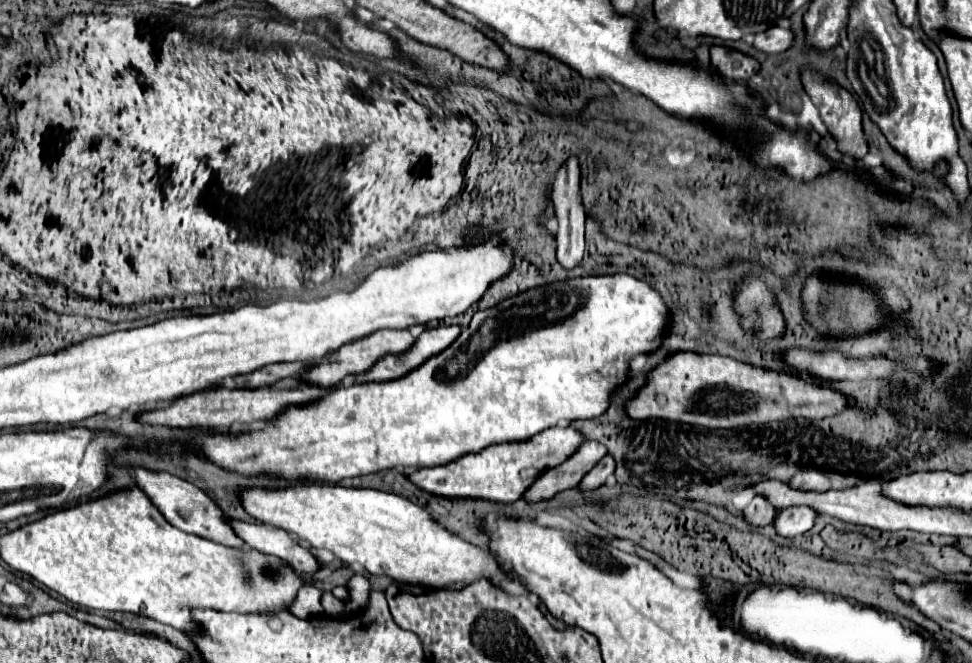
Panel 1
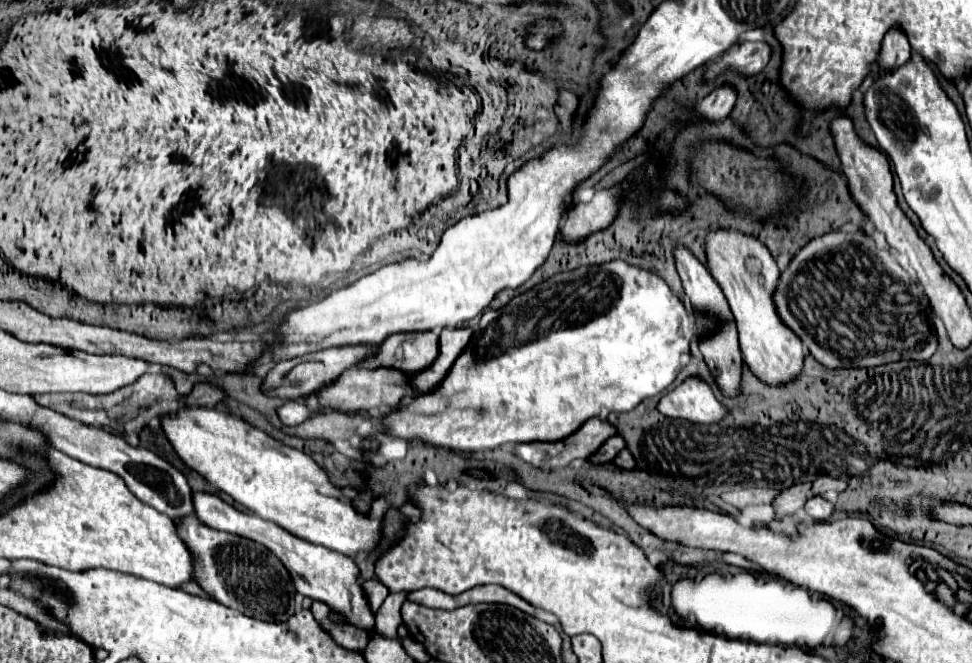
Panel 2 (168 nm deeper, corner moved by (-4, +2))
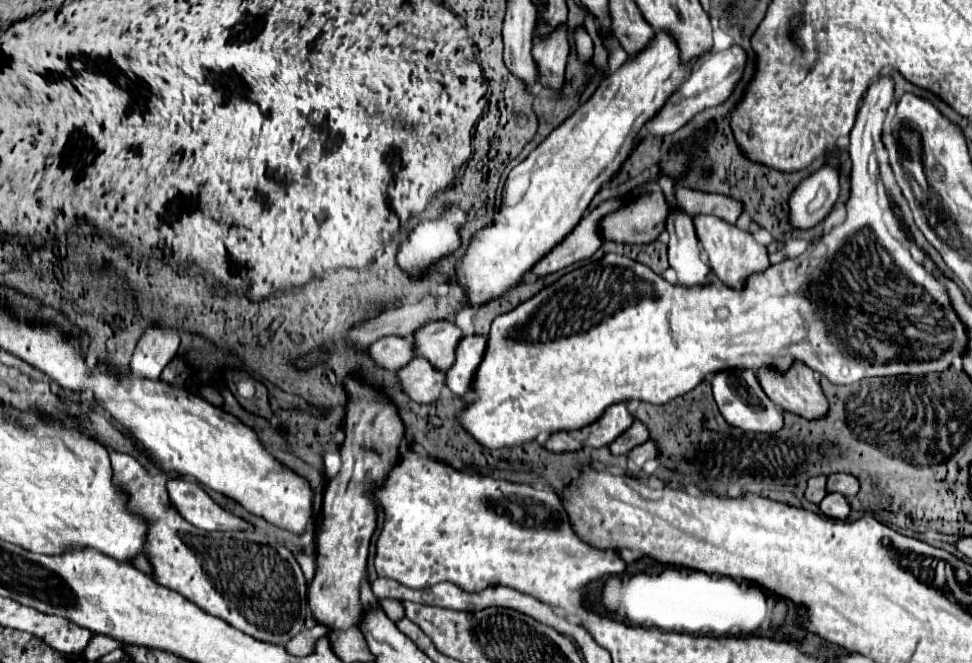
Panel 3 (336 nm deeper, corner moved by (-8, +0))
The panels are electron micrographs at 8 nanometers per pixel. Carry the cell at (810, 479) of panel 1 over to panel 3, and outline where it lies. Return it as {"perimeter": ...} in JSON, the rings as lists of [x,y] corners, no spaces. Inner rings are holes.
{"perimeter":[[[830,474],[828,476],[828,492],[840,492],[846,498],[858,494],[858,480],[850,474]]]}

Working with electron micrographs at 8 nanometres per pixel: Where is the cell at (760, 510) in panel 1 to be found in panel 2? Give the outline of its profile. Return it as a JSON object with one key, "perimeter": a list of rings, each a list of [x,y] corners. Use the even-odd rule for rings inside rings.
{"perimeter":[[[806,482],[806,484],[794,484],[794,486],[782,490],[782,492],[772,500],[776,518],[788,516],[788,514],[796,514],[798,510],[802,510],[804,504],[806,504],[804,498],[808,498],[810,486],[812,486],[812,484]]]}

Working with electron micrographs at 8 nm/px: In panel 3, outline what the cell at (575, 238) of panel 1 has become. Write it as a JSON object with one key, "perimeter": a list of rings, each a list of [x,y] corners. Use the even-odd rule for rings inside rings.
{"perimeter":[[[560,26],[546,40],[534,38],[532,56],[540,68],[540,76],[538,76],[540,86],[544,86],[544,84],[550,84],[552,88],[562,86],[568,54],[570,54],[570,44],[566,38],[566,26]]]}

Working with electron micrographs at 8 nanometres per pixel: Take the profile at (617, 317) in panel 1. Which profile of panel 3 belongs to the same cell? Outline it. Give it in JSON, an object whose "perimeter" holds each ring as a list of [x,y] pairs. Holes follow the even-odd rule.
{"perimeter":[[[888,76],[878,78],[864,94],[862,98],[862,106],[858,110],[854,128],[850,132],[850,160],[852,160],[852,172],[850,172],[850,196],[846,200],[846,218],[842,224],[834,226],[828,234],[824,234],[820,238],[820,242],[814,246],[810,244],[808,250],[798,256],[798,258],[788,258],[780,264],[770,266],[770,270],[762,270],[762,274],[752,274],[750,278],[746,278],[746,290],[728,290],[724,284],[704,284],[704,286],[680,286],[680,284],[670,284],[666,282],[662,276],[658,276],[656,272],[652,272],[648,266],[628,258],[628,256],[620,256],[620,254],[604,254],[604,258],[600,258],[600,262],[588,262],[586,266],[580,266],[568,274],[564,274],[560,280],[556,280],[552,286],[540,290],[534,298],[526,300],[524,304],[520,304],[518,308],[514,308],[512,312],[506,312],[502,316],[496,316],[492,322],[492,330],[488,336],[488,348],[486,348],[486,356],[476,372],[476,380],[474,380],[474,400],[470,404],[470,408],[466,412],[460,414],[460,422],[462,426],[486,448],[502,448],[502,446],[516,446],[522,442],[530,442],[536,440],[538,434],[542,432],[558,432],[558,430],[578,430],[588,426],[590,422],[596,422],[602,412],[612,406],[614,402],[624,402],[624,400],[642,400],[642,402],[650,402],[650,404],[666,404],[678,396],[684,396],[686,392],[694,390],[706,376],[722,372],[722,370],[754,370],[758,372],[762,366],[778,370],[778,372],[786,372],[794,362],[802,362],[808,368],[812,368],[818,374],[826,374],[826,378],[832,384],[854,384],[862,378],[872,378],[872,376],[924,376],[924,374],[932,374],[932,372],[944,372],[952,366],[950,362],[950,354],[942,354],[942,358],[934,358],[934,362],[910,362],[910,366],[886,366],[886,370],[874,370],[874,362],[870,362],[870,366],[862,366],[862,362],[854,362],[854,358],[850,358],[850,354],[842,354],[842,342],[838,342],[838,338],[834,338],[834,334],[830,334],[830,322],[826,322],[826,298],[822,298],[822,290],[826,290],[826,274],[830,274],[830,258],[834,258],[834,250],[838,250],[838,246],[850,246],[850,242],[866,242],[866,238],[870,238],[870,242],[878,242],[878,246],[882,246],[882,250],[886,250],[886,254],[890,254],[890,262],[894,262],[894,266],[898,266],[898,270],[902,270],[902,274],[906,274],[906,278],[910,278],[910,282],[918,282],[918,286],[926,286],[926,290],[930,290],[930,294],[934,294],[934,298],[938,298],[938,302],[946,302],[948,292],[946,286],[934,278],[932,274],[928,274],[924,270],[922,264],[918,264],[906,242],[902,242],[900,238],[896,238],[892,234],[892,214],[890,214],[890,206],[888,202],[884,202],[884,194],[882,188],[878,184],[878,162],[876,162],[876,150],[882,148],[882,122],[886,116],[888,106],[892,104],[892,96],[894,96],[894,82]]]}

